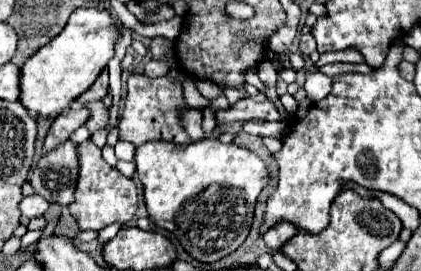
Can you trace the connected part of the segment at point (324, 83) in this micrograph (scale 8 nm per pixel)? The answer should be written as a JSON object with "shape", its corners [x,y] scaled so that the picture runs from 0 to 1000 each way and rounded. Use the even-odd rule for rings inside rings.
{"shape":[[[762,262],[734,269],[734,277],[729,277],[729,299],[724,299],[724,336],[729,336],[734,373],[753,380],[753,373],[762,373],[767,358],[777,358],[781,336],[786,336],[786,306],[791,306],[786,284],[767,277]]]}

